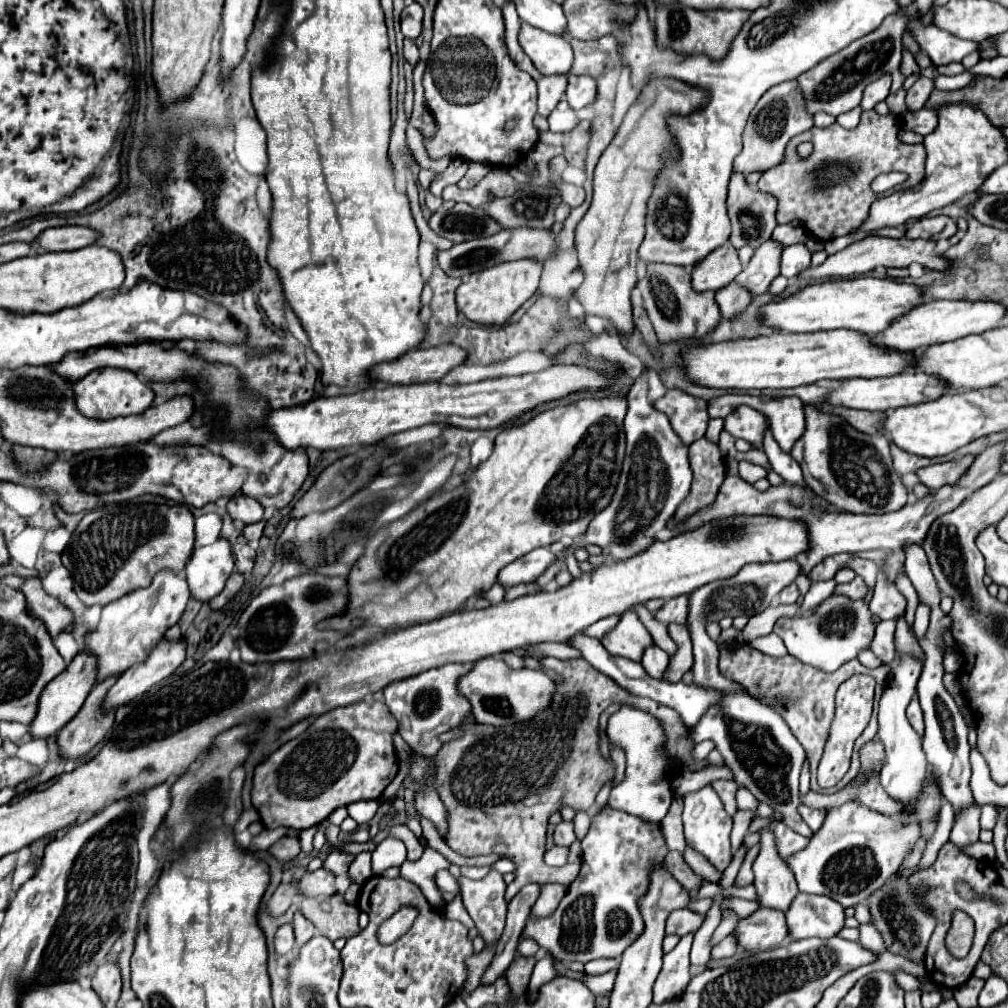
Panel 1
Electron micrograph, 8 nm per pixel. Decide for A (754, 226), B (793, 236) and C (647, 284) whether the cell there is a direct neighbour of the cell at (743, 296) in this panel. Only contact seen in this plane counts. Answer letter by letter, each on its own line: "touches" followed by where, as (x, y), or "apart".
A: apart
B: apart
C: touches (717, 304)

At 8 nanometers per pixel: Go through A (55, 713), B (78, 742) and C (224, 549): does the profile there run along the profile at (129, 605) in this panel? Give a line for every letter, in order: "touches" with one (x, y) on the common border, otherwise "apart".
A: touches (96, 660)
B: touches (108, 676)
C: touches (187, 583)

